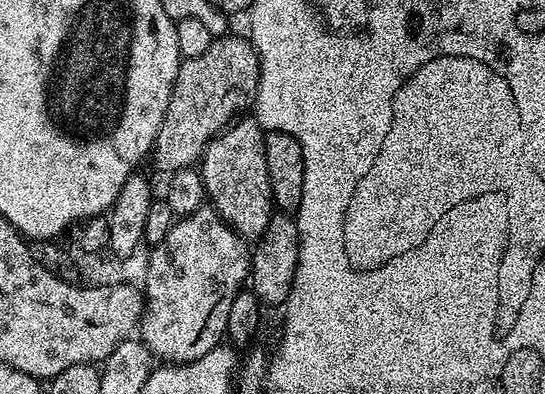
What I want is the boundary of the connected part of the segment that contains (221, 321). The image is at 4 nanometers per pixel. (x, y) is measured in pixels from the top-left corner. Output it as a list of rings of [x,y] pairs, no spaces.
[[[202,207],[195,210],[191,215],[174,220],[170,230],[167,231],[167,235],[163,237],[162,241],[152,246],[148,251],[150,252],[149,262],[145,265],[145,285],[143,284],[145,311],[141,315],[141,323],[139,326],[140,340],[144,341],[145,346],[149,348],[154,358],[160,359],[165,363],[184,363],[207,355],[207,351],[211,351],[217,345],[222,344],[223,338],[226,336],[227,315],[231,315],[231,299],[235,299],[235,295],[246,284],[249,276],[251,268],[251,249],[247,244],[246,238],[240,237],[229,224],[222,221],[216,209],[212,207]]]

